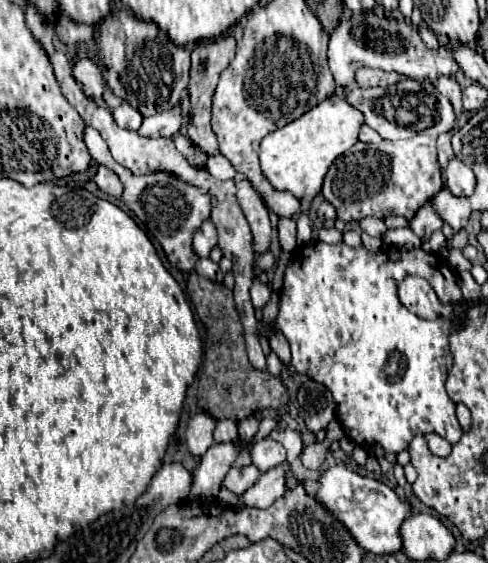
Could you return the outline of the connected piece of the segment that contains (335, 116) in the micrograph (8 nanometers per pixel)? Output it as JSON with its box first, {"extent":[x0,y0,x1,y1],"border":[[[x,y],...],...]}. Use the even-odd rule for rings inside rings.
{"extent":[260,95,364,201],"border":[[[330,95],[320,105],[306,111],[300,119],[294,119],[286,127],[272,131],[260,143],[260,165],[268,181],[280,189],[294,193],[300,201],[314,199],[322,189],[322,179],[332,161],[348,151],[356,141],[364,115],[342,95]]]}

